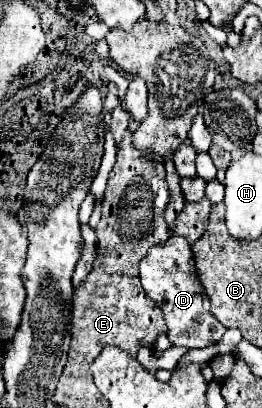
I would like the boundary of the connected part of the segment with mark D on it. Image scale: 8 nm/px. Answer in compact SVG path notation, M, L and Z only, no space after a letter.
M172 235L164 245L156 245L148 251L148 255L140 261L140 281L148 297L164 311L164 319L168 325L166 337L172 345L180 345L186 349L204 349L216 345L226 327L212 317L206 301L204 287L198 279L198 271L194 265L194 253L186 237Z

